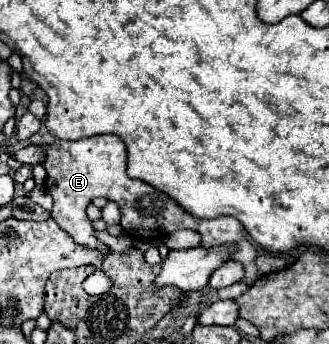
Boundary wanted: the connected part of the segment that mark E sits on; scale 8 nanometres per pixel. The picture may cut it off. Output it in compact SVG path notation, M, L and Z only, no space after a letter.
M99 134L99 136L91 136L91 138L79 138L73 142L55 140L51 144L33 144L33 146L43 150L43 154L45 154L41 164L47 170L45 188L53 196L51 218L75 240L75 244L101 252L101 246L97 246L98 239L94 236L92 222L87 217L86 208L93 198L105 196L105 198L113 200L115 204L119 204L121 226L131 238L159 240L159 232L173 232L173 230L189 228L189 230L195 230L201 234L203 248L217 248L217 246L225 246L225 244L233 246L231 260L243 264L243 268L245 268L245 276L241 280L243 284L249 286L251 282L255 282L259 278L259 270L255 268L255 262L253 262L257 256L257 250L245 238L243 226L231 216L223 216L223 218L215 218L215 220L193 218L191 214L183 212L183 208L179 208L179 204L175 204L167 194L157 192L147 182L129 178L125 172L127 148L119 136Z

